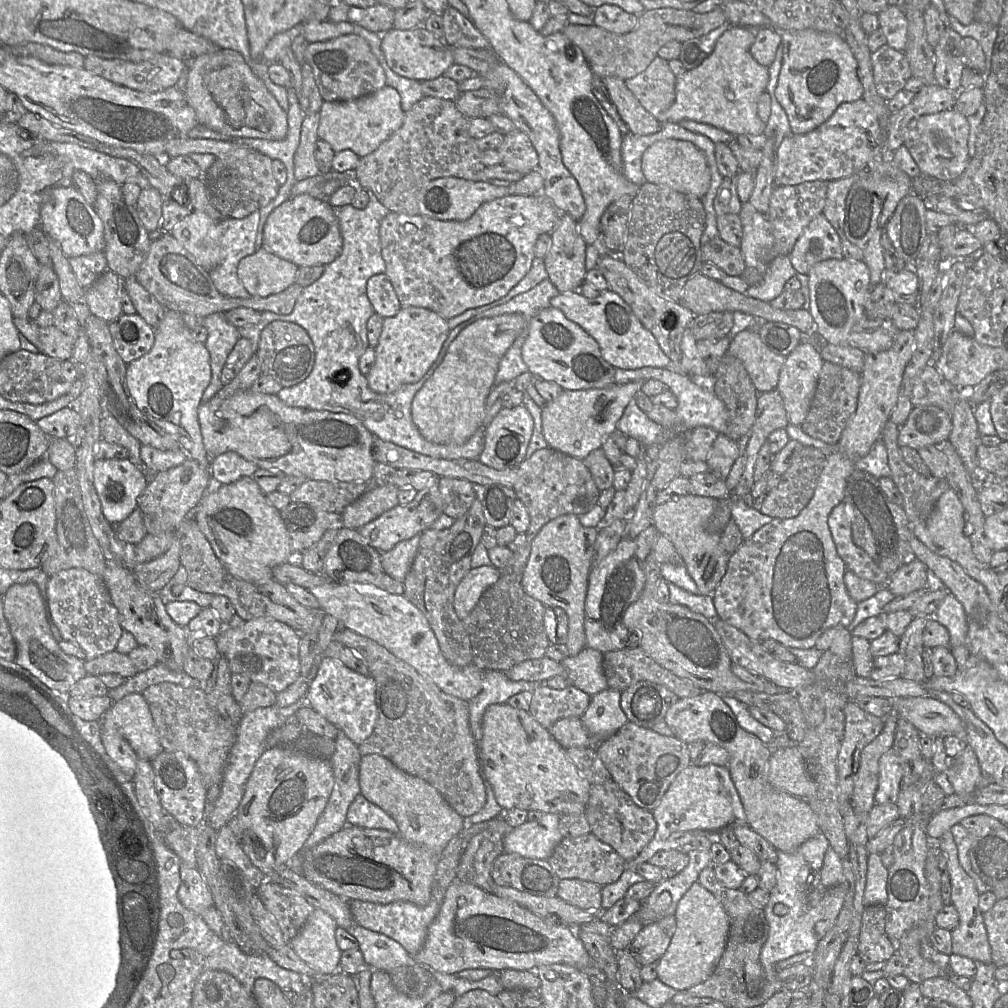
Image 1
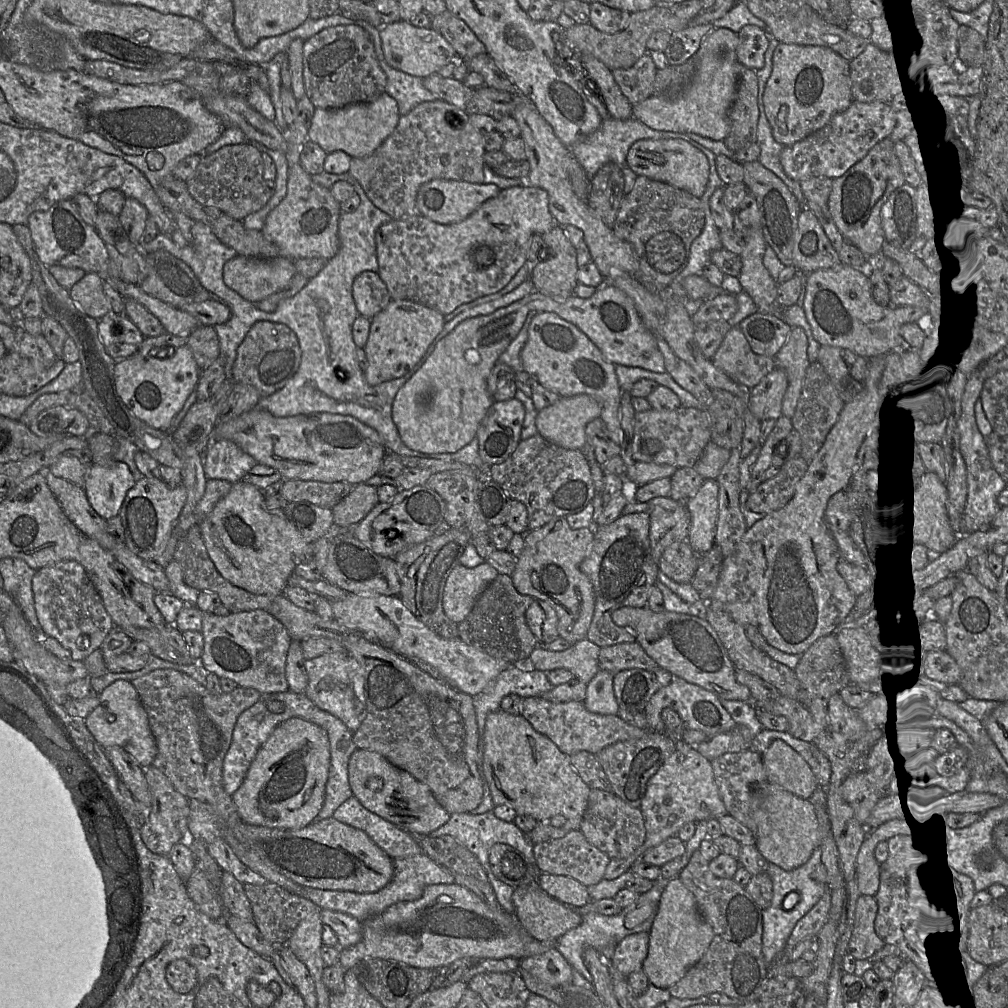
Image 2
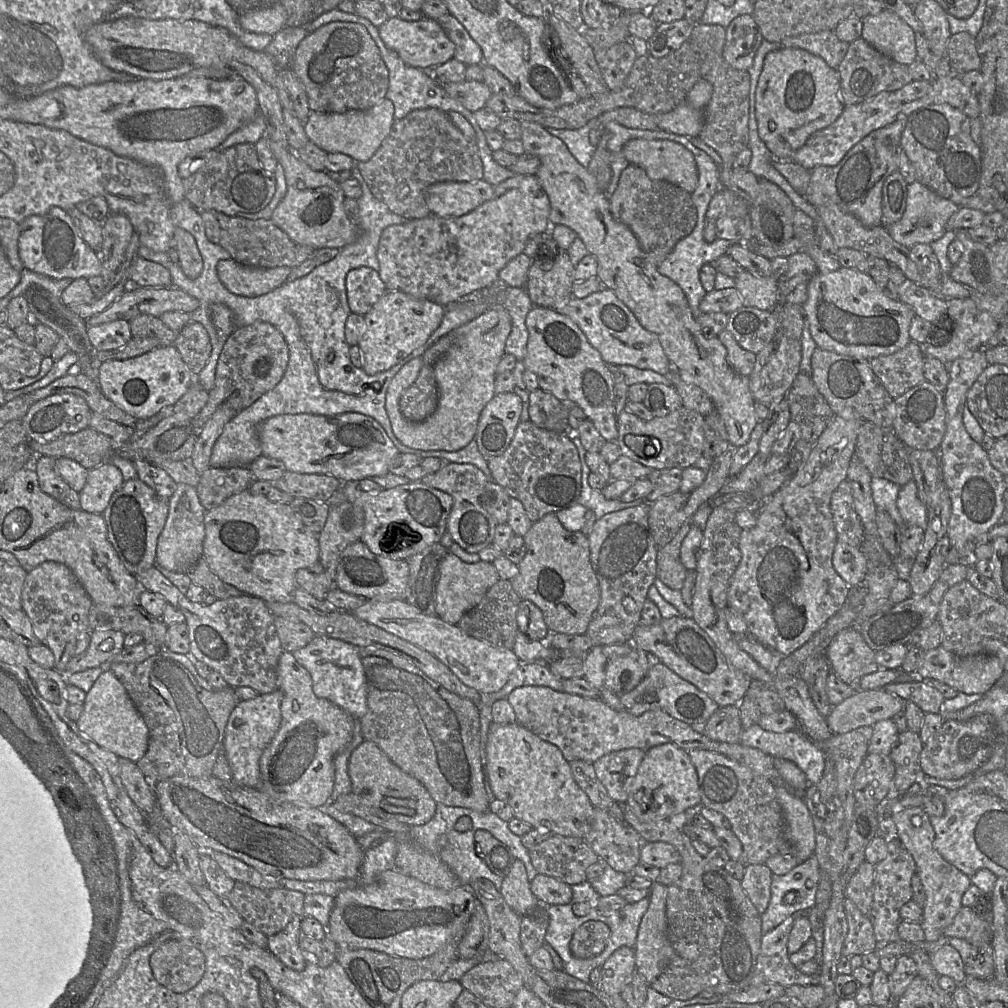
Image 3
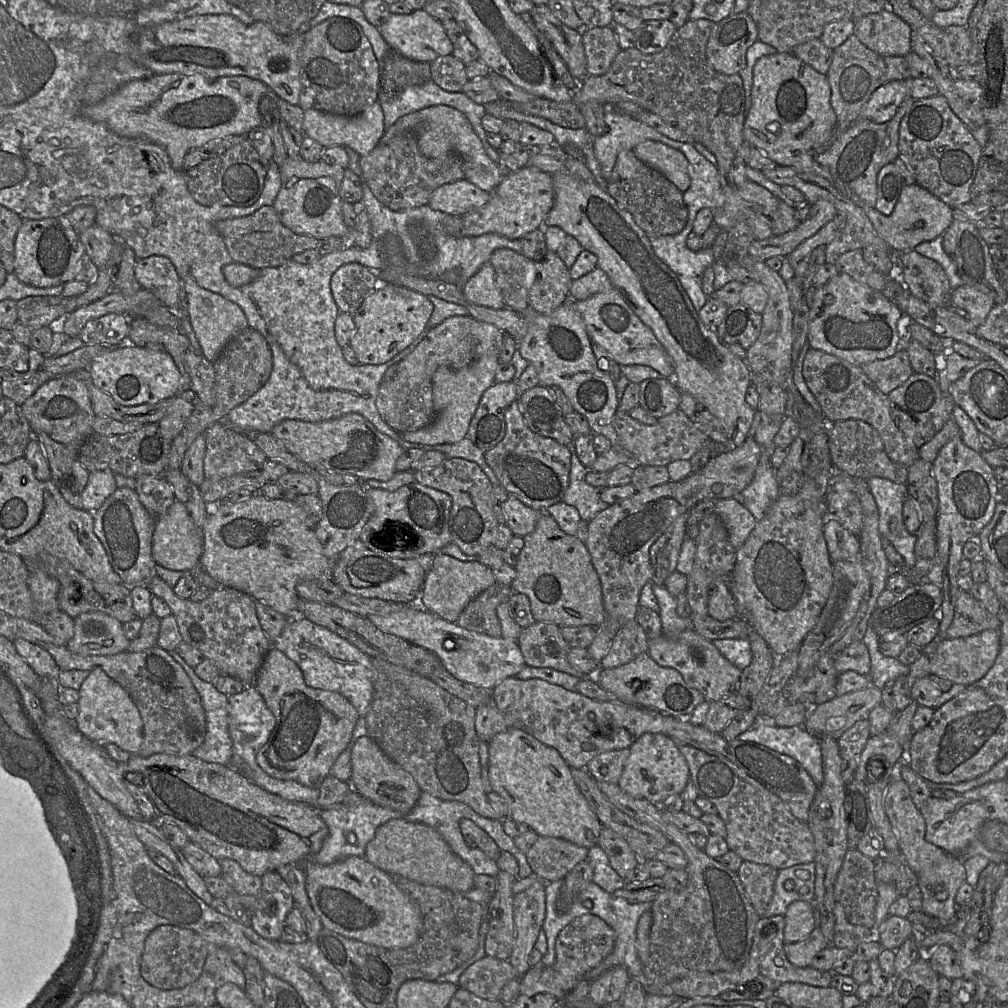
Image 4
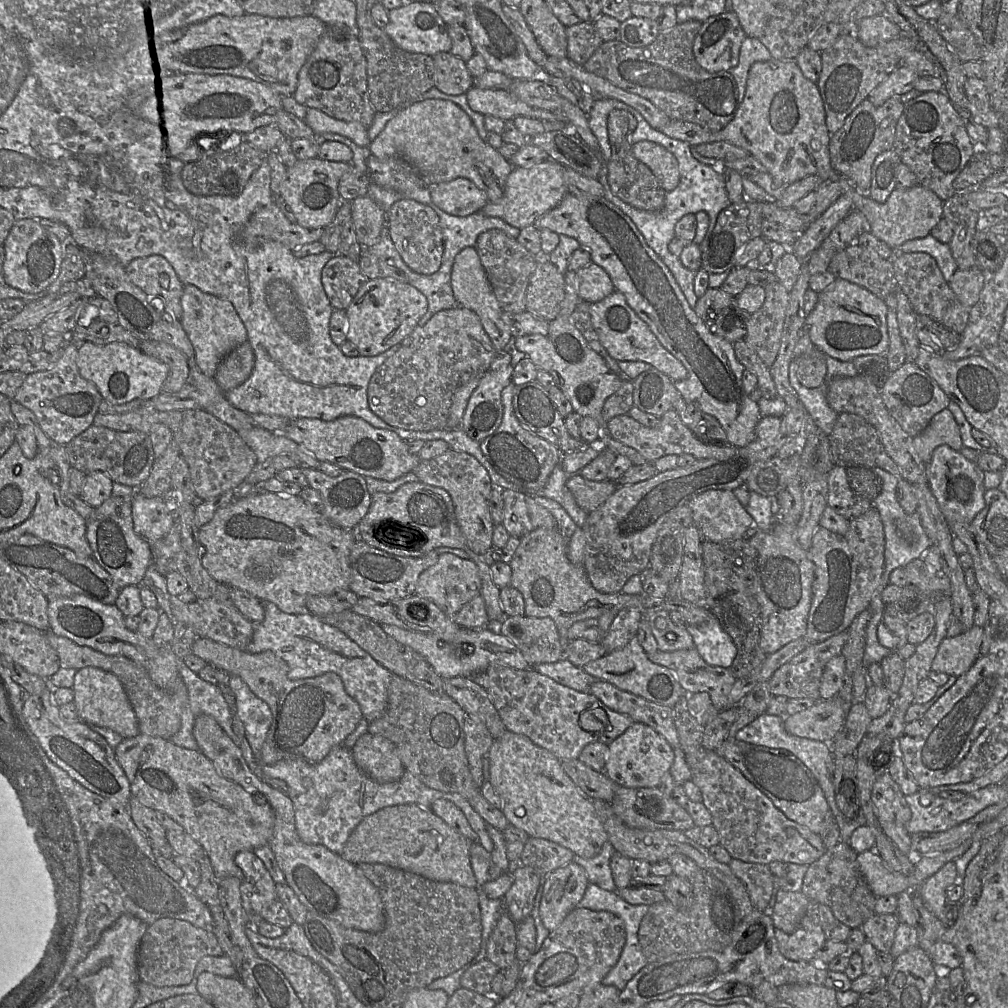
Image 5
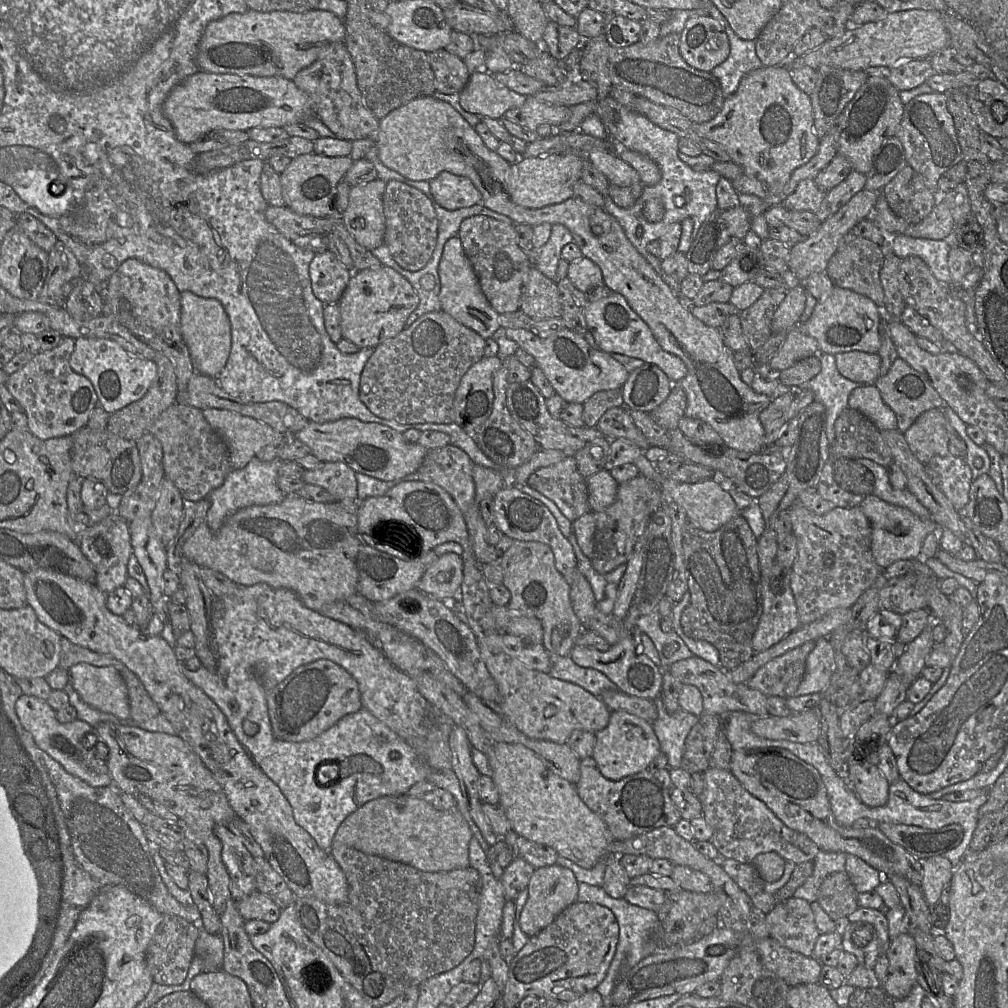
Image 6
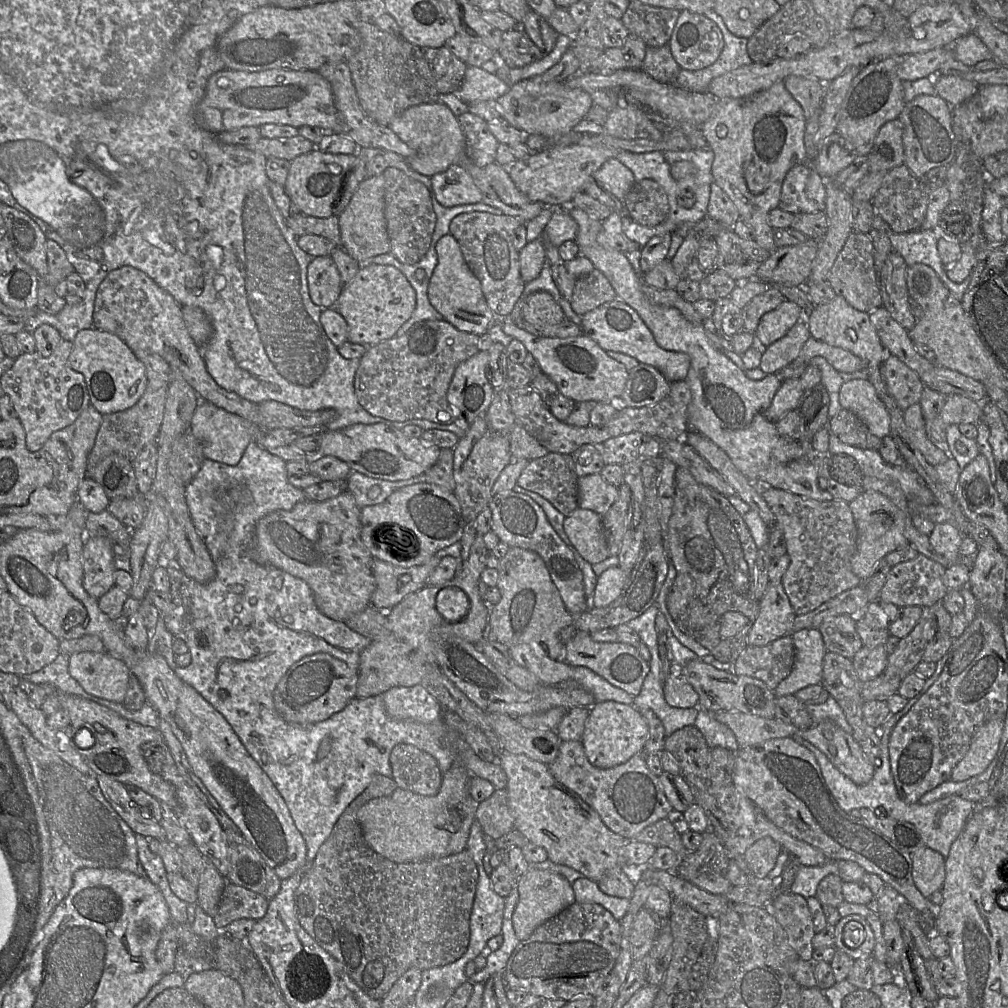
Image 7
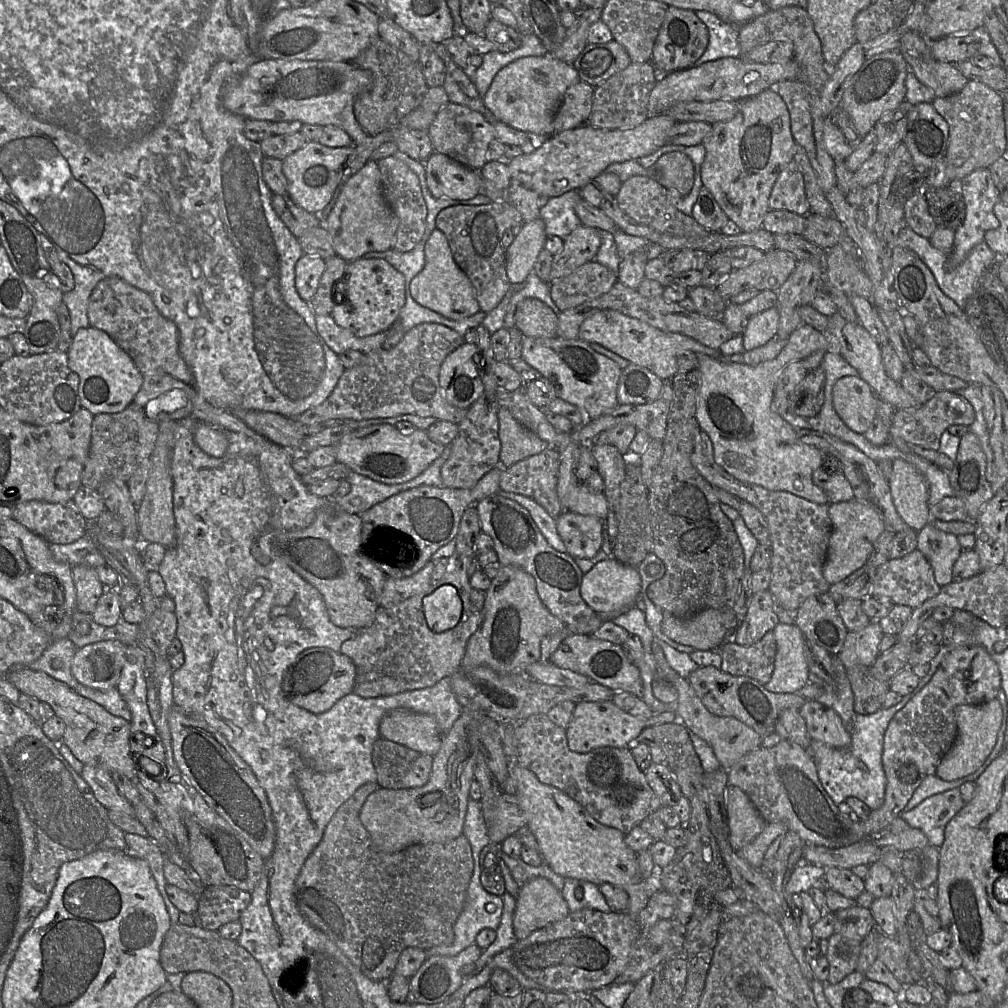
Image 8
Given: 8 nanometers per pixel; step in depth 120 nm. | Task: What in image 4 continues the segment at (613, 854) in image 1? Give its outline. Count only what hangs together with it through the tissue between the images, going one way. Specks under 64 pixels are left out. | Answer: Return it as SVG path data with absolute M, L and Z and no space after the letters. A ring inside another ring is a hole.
M539 836L526 852L533 874L545 883L561 882L580 862L586 861L589 849L565 839Z

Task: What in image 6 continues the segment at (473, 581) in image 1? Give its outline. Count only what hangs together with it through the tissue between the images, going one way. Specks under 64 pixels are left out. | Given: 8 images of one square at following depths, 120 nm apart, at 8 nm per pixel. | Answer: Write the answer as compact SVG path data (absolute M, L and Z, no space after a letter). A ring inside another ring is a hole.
M446 553L425 571L416 589L442 602L457 601L463 582L463 558Z

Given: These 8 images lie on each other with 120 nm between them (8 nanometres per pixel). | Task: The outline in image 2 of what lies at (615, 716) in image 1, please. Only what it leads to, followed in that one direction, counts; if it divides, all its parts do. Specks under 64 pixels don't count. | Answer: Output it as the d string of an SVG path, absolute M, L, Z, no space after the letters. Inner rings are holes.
M599 669L596 675L586 684L585 708L601 715L617 715L619 706L613 691L613 675Z

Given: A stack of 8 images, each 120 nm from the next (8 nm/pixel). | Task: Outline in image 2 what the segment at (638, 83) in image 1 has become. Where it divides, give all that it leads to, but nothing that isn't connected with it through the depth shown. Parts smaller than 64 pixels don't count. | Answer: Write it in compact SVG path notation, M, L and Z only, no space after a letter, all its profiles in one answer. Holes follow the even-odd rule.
M645 53L632 67L614 69L612 75L623 95L634 105L654 94L657 70L651 55Z

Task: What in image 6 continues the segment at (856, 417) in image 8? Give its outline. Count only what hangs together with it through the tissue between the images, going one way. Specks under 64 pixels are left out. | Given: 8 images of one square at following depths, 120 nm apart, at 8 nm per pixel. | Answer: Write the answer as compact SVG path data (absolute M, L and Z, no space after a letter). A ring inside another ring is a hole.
M862 385L848 397L848 407L866 416L879 431L897 429L894 412L884 403L875 385Z

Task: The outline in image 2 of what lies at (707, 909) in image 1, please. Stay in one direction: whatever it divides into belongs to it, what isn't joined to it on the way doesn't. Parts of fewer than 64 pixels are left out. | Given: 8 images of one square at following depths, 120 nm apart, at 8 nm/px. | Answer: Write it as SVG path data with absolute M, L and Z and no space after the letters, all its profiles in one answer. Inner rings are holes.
M677 877L672 878L661 895L649 931L648 954L642 965L649 984L668 989L678 982L706 953L713 938L713 928L700 914L693 893Z

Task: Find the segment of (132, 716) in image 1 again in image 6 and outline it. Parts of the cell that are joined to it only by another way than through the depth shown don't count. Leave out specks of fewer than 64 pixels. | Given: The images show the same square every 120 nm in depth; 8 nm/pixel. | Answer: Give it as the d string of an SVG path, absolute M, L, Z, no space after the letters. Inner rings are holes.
M78 663L68 670L73 688L85 703L118 719L131 719L128 690L116 668Z

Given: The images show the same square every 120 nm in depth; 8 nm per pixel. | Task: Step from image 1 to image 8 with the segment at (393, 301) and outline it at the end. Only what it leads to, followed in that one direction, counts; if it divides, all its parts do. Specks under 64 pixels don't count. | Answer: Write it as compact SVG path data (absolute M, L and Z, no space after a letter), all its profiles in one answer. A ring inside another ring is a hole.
M306 253L295 266L295 287L301 299L310 303L315 295L320 278L325 270L325 260Z

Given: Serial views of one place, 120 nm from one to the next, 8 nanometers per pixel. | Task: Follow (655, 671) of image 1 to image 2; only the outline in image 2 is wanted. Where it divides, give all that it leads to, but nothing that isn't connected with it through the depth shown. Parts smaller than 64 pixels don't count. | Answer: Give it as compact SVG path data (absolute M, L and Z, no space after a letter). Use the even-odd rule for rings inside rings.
M638 642L620 643L600 648L599 668L612 675L629 669L656 670L659 665Z

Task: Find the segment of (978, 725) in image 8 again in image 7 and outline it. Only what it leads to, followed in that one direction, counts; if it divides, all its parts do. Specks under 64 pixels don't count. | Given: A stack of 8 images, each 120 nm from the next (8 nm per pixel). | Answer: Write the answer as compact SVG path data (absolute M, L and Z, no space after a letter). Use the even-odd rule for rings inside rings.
M1004 720L987 722L974 735L964 758L952 770L950 780L964 781L984 772L996 757L1004 728Z

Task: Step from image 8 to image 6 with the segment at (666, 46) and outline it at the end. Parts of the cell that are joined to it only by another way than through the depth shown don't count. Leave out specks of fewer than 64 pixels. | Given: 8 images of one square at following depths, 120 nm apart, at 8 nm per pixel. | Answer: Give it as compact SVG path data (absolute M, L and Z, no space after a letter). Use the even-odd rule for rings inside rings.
M709 15L689 17L680 32L679 52L691 67L711 72L730 53L725 27Z

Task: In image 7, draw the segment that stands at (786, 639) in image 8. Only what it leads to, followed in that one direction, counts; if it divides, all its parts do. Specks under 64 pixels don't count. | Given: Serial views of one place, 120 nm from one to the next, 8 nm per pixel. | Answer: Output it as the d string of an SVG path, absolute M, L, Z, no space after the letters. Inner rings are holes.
M802 629L791 633L795 648L791 673L773 690L776 697L794 695L797 691L820 684L823 659L827 652L818 629Z

